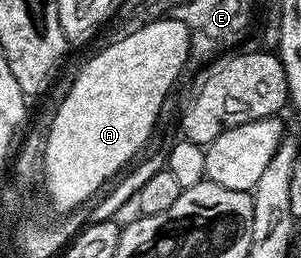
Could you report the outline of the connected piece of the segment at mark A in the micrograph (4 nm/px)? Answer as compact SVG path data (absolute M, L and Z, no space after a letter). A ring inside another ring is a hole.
M162 19L152 21L144 25L135 35L127 35L127 39L119 39L111 43L106 49L97 49L94 57L82 64L81 70L77 73L75 83L71 91L67 91L67 99L63 99L56 106L53 114L53 122L47 135L47 147L45 148L45 175L43 178L43 193L49 196L49 201L57 209L73 209L76 205L81 205L108 177L113 177L141 148L145 145L145 140L153 133L153 128L157 125L157 116L161 113L161 108L165 105L165 96L173 89L173 84L177 81L177 76L185 69L185 64L190 64L191 54L189 51L189 28L181 21L172 19Z

